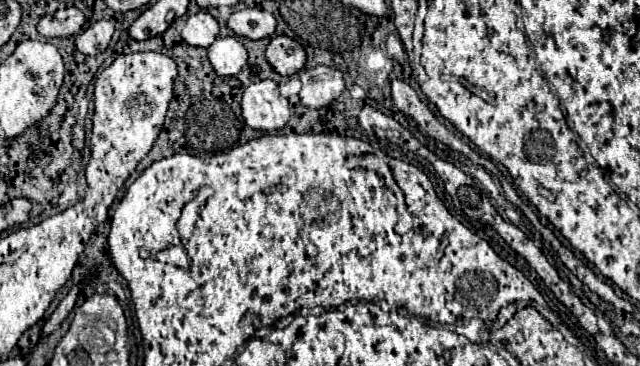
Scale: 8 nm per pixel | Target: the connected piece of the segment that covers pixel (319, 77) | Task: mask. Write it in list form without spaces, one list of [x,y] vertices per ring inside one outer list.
[[[316,66],[300,76],[300,104],[306,108],[324,108],[344,92],[344,78],[340,70],[328,66]]]

